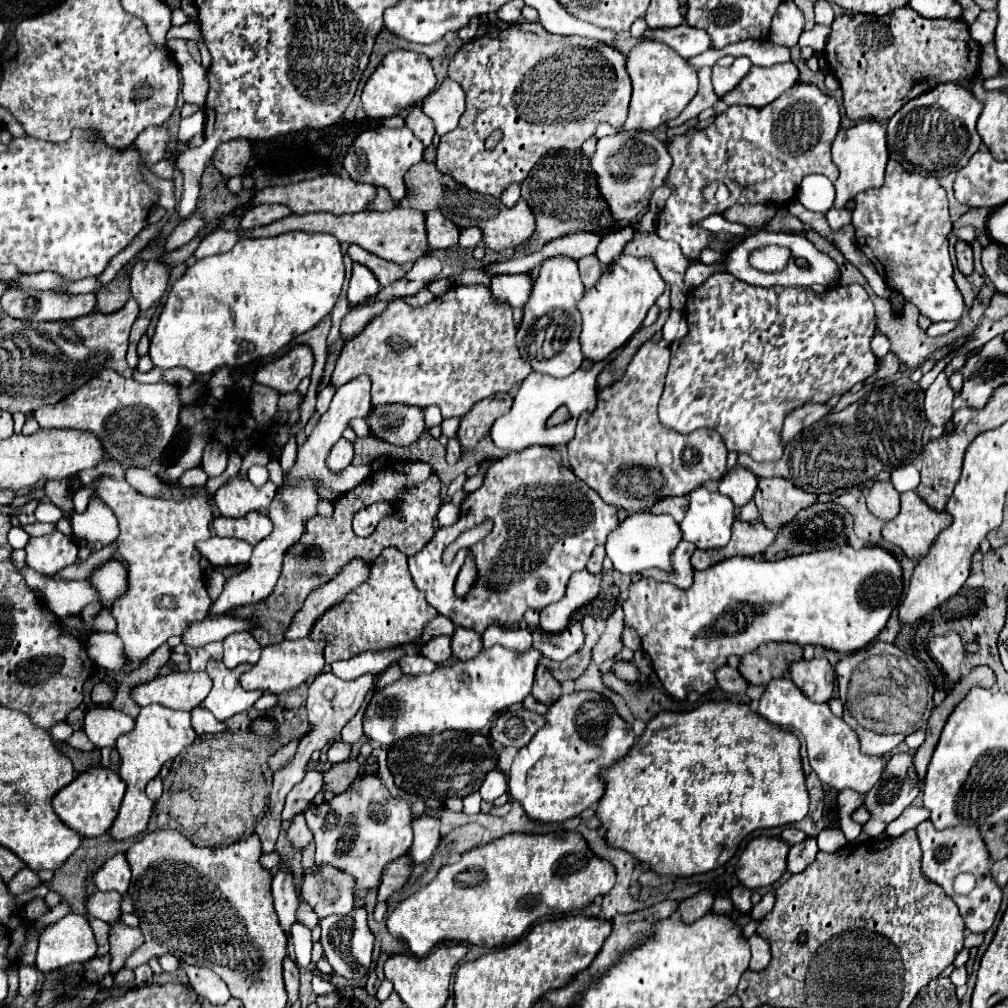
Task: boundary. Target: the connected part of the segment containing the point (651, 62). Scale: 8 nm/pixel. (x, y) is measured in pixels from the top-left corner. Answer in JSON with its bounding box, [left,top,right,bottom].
[623,42,699,130]

